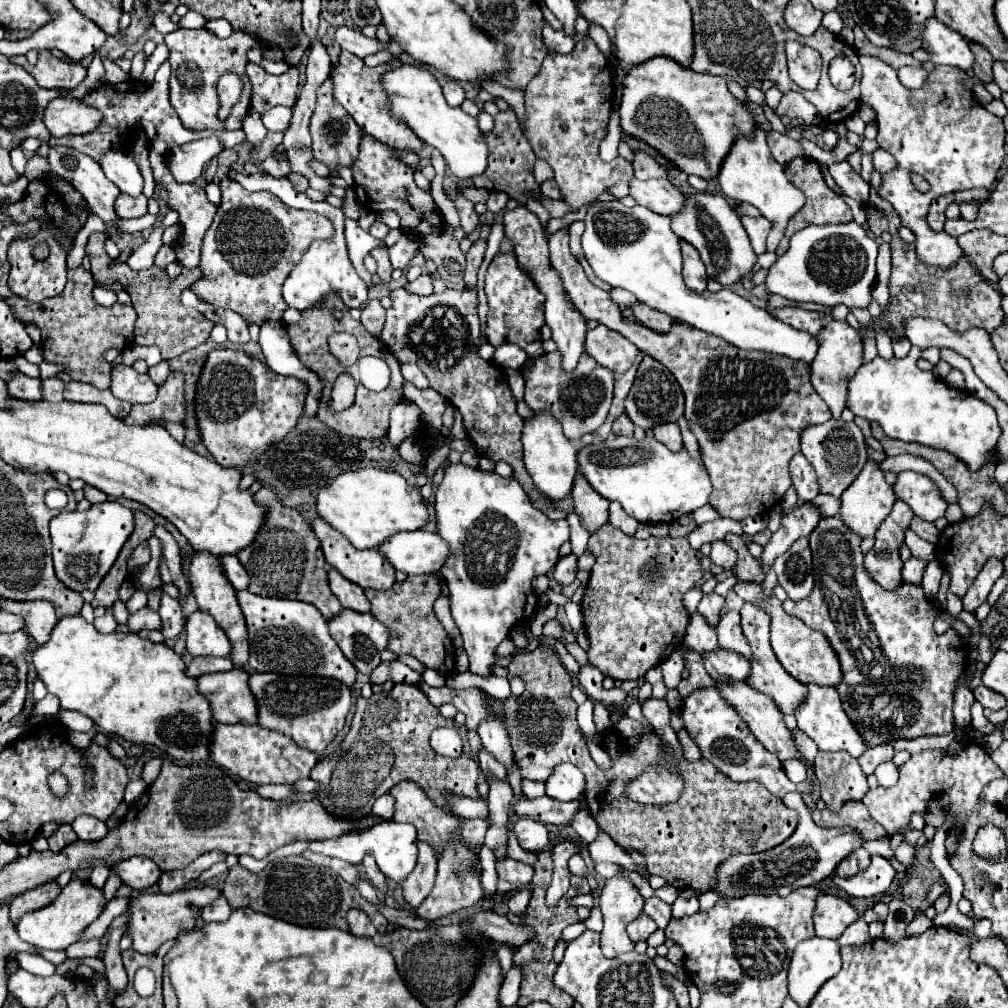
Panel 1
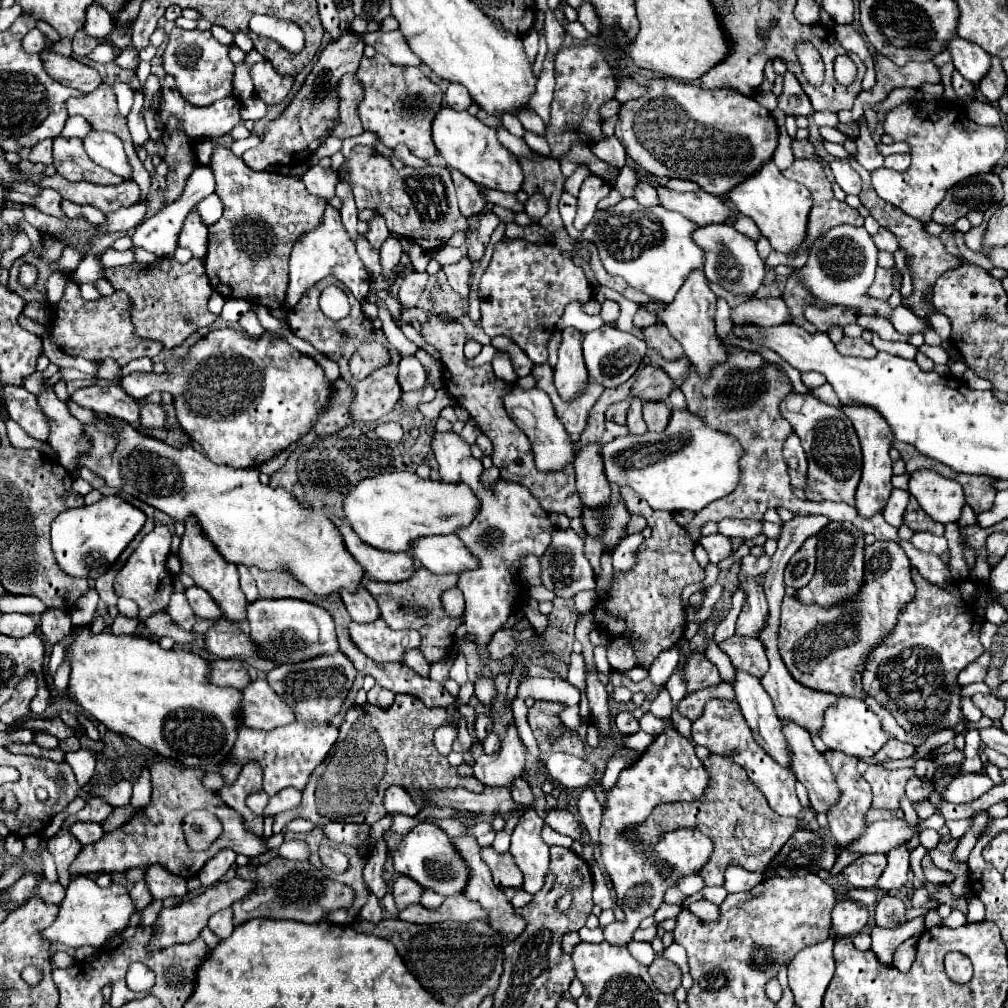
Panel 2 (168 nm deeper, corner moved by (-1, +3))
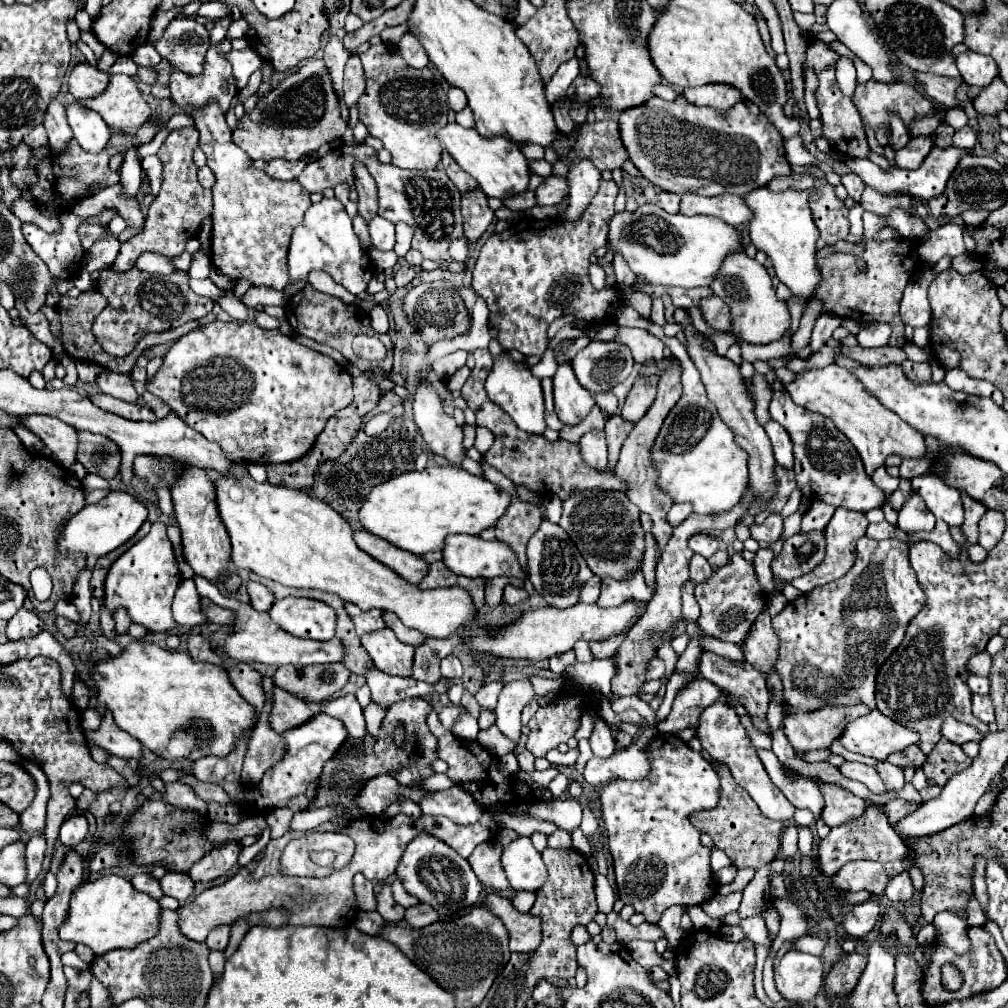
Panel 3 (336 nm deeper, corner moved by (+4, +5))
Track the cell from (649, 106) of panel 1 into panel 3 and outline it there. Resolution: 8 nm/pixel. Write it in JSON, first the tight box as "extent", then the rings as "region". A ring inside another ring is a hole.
{"extent":[620,95,790,197],"region":[[[678,95],[674,101],[650,97],[638,107],[630,107],[620,113],[620,135],[630,155],[630,161],[652,185],[672,193],[696,193],[704,197],[716,197],[724,193],[744,197],[756,187],[768,185],[776,175],[790,175],[790,165],[784,155],[784,141],[768,117],[748,99],[738,101],[728,111],[714,107],[700,107]]]}

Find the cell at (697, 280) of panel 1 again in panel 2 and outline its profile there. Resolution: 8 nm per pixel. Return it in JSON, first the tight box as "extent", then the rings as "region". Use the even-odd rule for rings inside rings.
{"extent":[659,271,727,377],"region":[[[693,271],[675,301],[667,309],[659,311],[659,321],[669,329],[669,333],[683,345],[687,359],[693,363],[701,377],[709,377],[711,369],[727,361],[727,349],[715,335],[715,293],[707,287],[707,279],[701,271]]]}

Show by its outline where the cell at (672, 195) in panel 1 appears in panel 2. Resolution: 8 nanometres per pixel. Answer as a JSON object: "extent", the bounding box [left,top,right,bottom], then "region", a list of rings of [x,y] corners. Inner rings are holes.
{"extent":[657,187,731,225],"region":[[[657,187],[661,205],[665,209],[677,211],[685,215],[687,219],[699,223],[699,225],[711,225],[711,223],[727,223],[731,219],[731,209],[725,205],[725,201],[717,195],[709,195],[705,191],[695,193],[675,193],[667,187]]]}

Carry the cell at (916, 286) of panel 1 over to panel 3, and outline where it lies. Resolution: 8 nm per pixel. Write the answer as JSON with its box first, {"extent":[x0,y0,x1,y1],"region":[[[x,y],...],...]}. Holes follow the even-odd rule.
{"extent":[860,187,912,217],"region":[[[866,187],[860,199],[860,205],[874,213],[874,215],[882,215],[888,217],[894,209],[902,209],[902,211],[912,211],[912,199],[908,199],[908,195],[880,195],[878,191],[872,191],[872,187]]]}

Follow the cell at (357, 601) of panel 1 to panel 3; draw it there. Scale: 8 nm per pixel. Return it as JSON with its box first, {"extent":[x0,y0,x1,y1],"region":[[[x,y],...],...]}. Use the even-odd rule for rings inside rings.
{"extent":[344,603,384,635],"region":[[[346,603],[344,605],[350,619],[354,621],[354,627],[356,627],[356,633],[362,635],[364,631],[376,631],[376,629],[382,629],[384,627],[384,621],[382,621],[382,611],[380,609],[370,609],[370,611],[362,611],[360,607],[352,605],[352,603]]]}

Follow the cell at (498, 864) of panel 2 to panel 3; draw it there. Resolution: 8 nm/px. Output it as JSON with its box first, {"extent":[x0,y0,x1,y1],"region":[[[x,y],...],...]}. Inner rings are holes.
{"extent":[468,839,510,891],"region":[[[490,839],[486,843],[480,843],[468,857],[468,863],[474,869],[476,877],[482,881],[482,885],[496,891],[510,887],[506,873],[500,865],[500,855],[502,855],[500,843],[496,839]]]}

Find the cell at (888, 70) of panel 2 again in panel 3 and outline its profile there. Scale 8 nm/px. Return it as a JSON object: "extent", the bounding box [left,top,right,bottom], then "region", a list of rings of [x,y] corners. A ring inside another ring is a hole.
{"extent":[914,73,962,107],"region":[[[914,73],[916,81],[922,85],[924,95],[932,97],[934,103],[940,103],[940,107],[958,107],[956,101],[956,89],[962,83],[962,79],[952,79],[952,77],[942,77],[934,73]]]}

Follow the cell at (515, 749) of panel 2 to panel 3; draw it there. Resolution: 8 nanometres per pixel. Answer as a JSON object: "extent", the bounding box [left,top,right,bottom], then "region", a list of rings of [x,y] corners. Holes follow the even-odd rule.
{"extent":[494,679,534,741],"region":[[[520,679],[520,681],[512,681],[512,683],[504,685],[494,713],[496,713],[496,727],[510,741],[518,741],[522,737],[520,713],[532,697],[534,697],[534,691],[532,691],[532,685],[528,683],[528,679]]]}

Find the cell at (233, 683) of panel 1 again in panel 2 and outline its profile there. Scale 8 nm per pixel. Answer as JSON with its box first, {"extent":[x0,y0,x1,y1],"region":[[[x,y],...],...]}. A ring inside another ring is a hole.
{"extent":[241,679,295,731],"region":[[[267,679],[251,681],[243,687],[243,709],[241,709],[241,723],[253,729],[271,731],[281,725],[289,725],[295,721],[293,709],[277,697],[271,689]]]}

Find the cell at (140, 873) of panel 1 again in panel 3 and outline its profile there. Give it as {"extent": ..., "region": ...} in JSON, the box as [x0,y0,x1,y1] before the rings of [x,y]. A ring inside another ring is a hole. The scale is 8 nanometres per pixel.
{"extent":[160,871,194,903],"region":[[[168,871],[160,879],[160,887],[162,887],[164,895],[170,895],[170,897],[178,899],[180,903],[184,903],[186,899],[190,899],[190,895],[194,891],[192,879],[186,873],[176,873],[176,871]]]}

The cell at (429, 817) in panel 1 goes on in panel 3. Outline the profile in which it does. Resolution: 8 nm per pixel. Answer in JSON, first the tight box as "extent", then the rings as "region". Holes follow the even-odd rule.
{"extent":[482,893,540,951],"region":[[[490,893],[482,901],[484,909],[494,913],[506,927],[510,939],[510,951],[532,951],[540,945],[540,919],[530,913],[520,913],[514,909],[512,901]]]}

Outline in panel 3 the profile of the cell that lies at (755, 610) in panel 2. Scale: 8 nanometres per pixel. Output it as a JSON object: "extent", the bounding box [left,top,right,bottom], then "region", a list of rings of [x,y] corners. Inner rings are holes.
{"extent":[740,605,778,675],"region":[[[764,605],[762,613],[754,619],[744,643],[740,645],[744,659],[750,663],[756,663],[760,671],[766,675],[770,665],[776,663],[778,657],[778,639],[770,623],[770,613],[768,607]]]}

